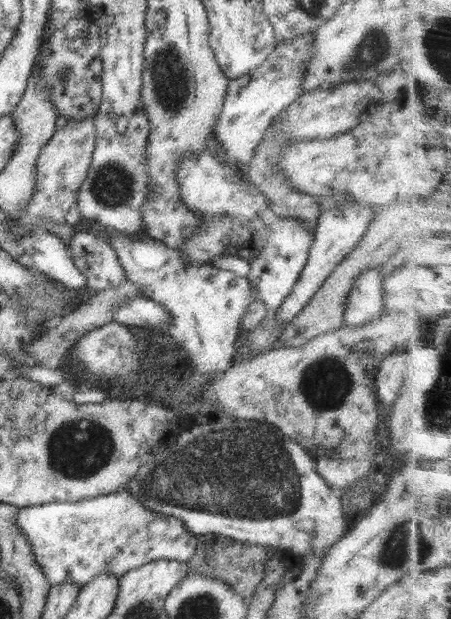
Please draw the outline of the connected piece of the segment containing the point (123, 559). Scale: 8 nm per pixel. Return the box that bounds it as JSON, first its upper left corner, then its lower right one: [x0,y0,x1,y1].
[16,489,198,587]

